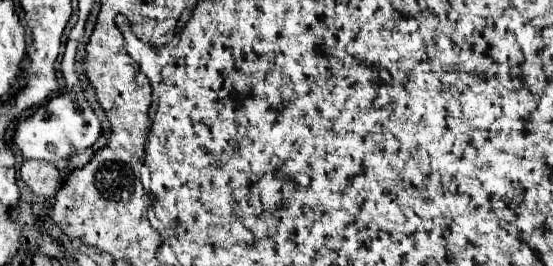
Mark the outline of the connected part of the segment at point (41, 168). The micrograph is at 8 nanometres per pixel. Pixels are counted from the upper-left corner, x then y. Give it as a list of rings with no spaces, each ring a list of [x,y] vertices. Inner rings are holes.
[[[24,160],[22,164],[22,170],[20,170],[20,176],[22,180],[40,196],[54,196],[60,186],[62,186],[62,180],[60,180],[60,174],[58,174],[58,168],[48,164],[48,162],[38,162],[38,160]]]

